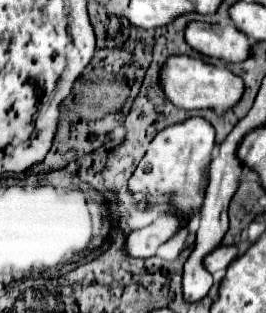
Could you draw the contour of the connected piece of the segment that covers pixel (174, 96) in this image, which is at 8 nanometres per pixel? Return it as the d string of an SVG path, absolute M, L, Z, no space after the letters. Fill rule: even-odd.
M172 55L172 59L168 59L162 71L160 85L164 87L164 93L176 107L188 109L188 111L212 109L216 115L224 115L226 111L230 111L244 93L244 81L238 75L234 75L230 69L214 67L210 63L204 63L200 59L192 59L186 55L180 55L180 57Z

